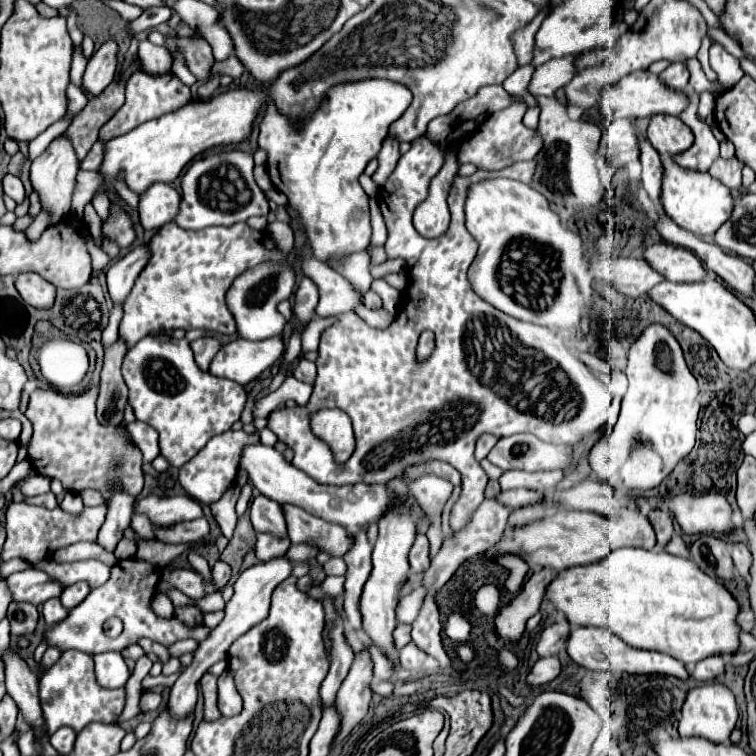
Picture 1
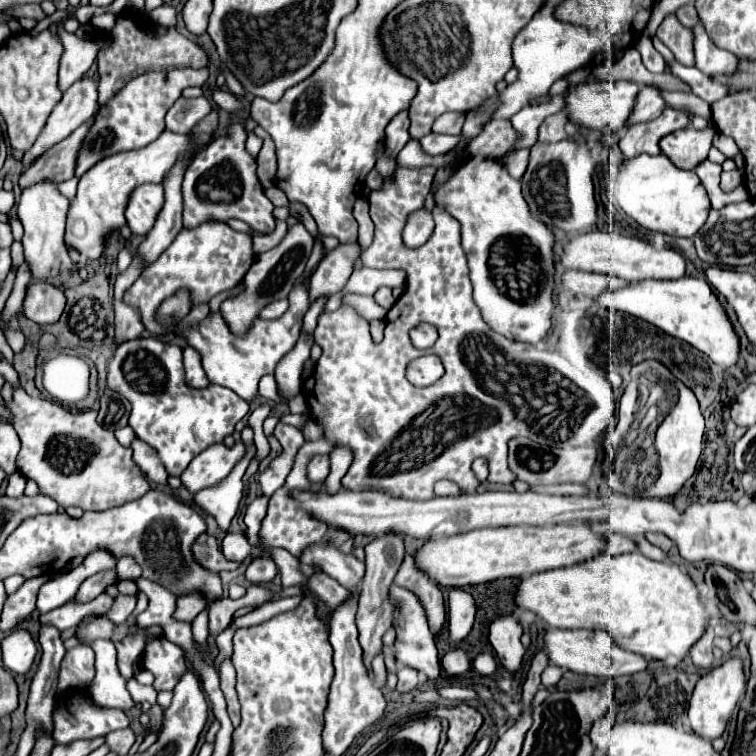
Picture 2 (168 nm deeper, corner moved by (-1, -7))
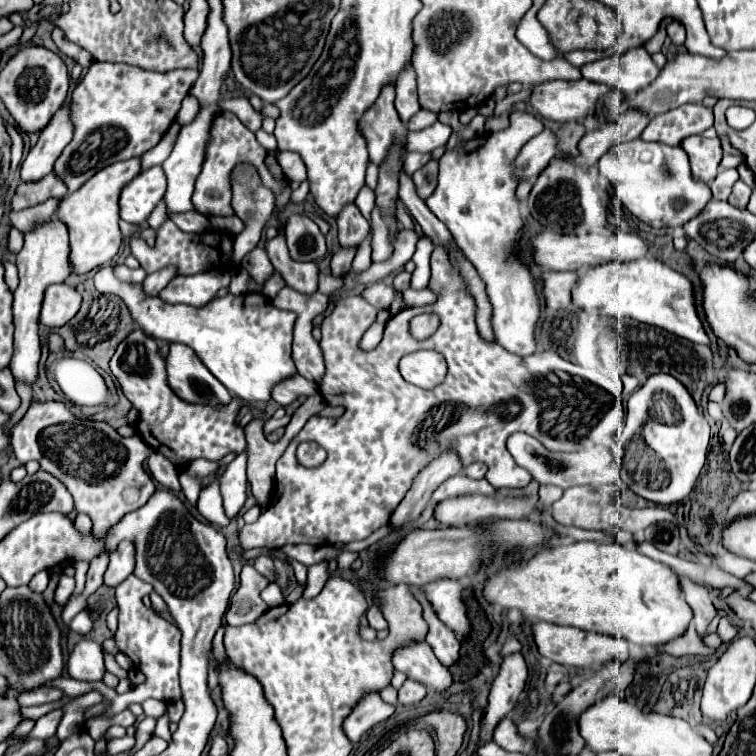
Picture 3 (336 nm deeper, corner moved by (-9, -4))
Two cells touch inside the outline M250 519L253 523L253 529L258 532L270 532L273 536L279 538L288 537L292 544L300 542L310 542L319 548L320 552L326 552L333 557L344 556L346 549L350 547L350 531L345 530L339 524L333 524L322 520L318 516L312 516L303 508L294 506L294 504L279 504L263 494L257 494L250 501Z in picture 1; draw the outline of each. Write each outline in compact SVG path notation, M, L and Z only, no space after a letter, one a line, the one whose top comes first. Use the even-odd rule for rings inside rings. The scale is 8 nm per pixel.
M257 494L250 501L250 519L253 529L258 532L270 532L279 538L288 537L282 504L275 502L263 494Z
M294 504L282 505L288 539L292 544L310 542L333 557L344 556L350 547L350 531L339 524L312 516Z

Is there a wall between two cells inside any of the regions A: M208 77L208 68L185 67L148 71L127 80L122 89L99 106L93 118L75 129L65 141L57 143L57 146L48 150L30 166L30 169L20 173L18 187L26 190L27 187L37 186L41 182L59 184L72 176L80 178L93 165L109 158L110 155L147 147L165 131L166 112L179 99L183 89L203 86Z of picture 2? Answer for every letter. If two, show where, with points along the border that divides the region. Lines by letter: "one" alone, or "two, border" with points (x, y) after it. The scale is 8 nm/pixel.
A: two, border (94, 117), (82, 136), (81, 144), (74, 156), (74, 175)

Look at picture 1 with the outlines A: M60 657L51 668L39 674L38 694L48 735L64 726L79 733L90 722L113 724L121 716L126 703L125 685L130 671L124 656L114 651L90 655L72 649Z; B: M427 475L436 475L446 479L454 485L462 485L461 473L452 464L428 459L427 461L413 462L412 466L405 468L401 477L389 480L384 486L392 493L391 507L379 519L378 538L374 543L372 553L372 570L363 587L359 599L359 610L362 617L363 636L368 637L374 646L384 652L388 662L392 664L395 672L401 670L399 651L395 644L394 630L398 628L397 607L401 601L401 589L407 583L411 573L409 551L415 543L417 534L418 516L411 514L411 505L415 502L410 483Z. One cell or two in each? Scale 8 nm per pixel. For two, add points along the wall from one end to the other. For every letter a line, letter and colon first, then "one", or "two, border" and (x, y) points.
A: two, border (92, 655), (96, 680), (101, 685), (110, 688), (124, 686)
B: one

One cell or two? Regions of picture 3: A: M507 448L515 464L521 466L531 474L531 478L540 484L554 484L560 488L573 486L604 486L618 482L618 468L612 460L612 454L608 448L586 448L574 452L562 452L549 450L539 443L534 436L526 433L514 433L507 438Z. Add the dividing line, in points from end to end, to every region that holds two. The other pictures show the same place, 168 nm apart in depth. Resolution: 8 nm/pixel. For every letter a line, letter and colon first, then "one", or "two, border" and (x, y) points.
A: one

